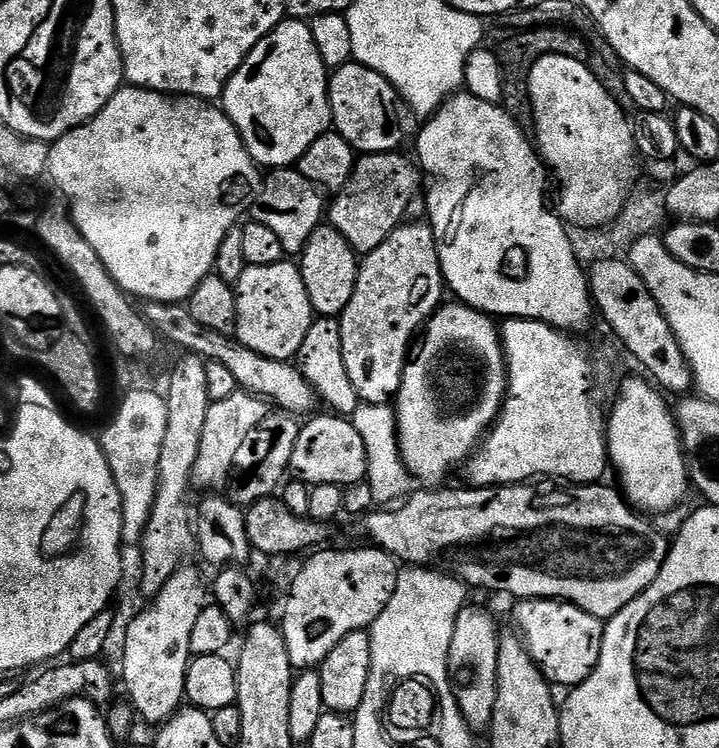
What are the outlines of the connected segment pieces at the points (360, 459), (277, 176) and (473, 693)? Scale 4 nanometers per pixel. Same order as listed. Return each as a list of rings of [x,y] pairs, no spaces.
[[[333,415],[331,419],[332,424],[305,423],[301,427],[298,442],[294,442],[291,471],[297,472],[300,475],[297,477],[309,486],[359,484],[368,475],[368,459],[364,453],[362,434],[358,434],[358,430],[354,430],[345,417]]]
[[[295,167],[277,168],[269,171],[267,175],[265,180],[263,177],[262,183],[251,201],[251,219],[262,222],[262,226],[274,230],[274,235],[278,237],[278,242],[282,242],[285,253],[299,254],[303,252],[306,242],[312,237],[314,230],[321,227],[322,221],[325,219],[326,200],[325,204],[323,200],[325,197],[309,180],[302,178],[302,174]]]
[[[465,606],[455,620],[448,655],[448,672],[454,698],[467,724],[474,732],[491,725],[494,702],[497,701],[497,660],[500,633],[493,618],[484,610]]]

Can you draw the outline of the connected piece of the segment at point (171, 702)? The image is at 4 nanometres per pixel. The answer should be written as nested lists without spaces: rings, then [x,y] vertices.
[[[181,566],[162,586],[162,590],[151,601],[145,604],[144,609],[133,618],[124,632],[124,688],[128,691],[131,707],[135,715],[146,723],[159,726],[165,724],[175,712],[180,711],[185,703],[186,697],[184,687],[186,686],[186,674],[188,673],[188,661],[192,659],[190,650],[190,634],[194,634],[194,622],[198,622],[198,614],[206,607],[204,592],[206,596],[206,580],[200,577],[196,568]]]

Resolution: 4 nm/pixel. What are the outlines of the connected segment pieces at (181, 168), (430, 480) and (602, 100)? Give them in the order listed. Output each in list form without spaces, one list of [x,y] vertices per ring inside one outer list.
[[[124,86],[114,94],[114,98],[110,98],[110,102],[106,102],[104,109],[94,119],[70,130],[62,138],[55,140],[50,147],[47,175],[52,176],[57,190],[68,199],[64,200],[78,231],[97,252],[105,270],[116,280],[121,292],[129,297],[141,296],[141,301],[153,304],[178,304],[187,301],[198,282],[205,280],[215,269],[218,246],[222,246],[222,238],[226,238],[230,229],[237,227],[239,220],[236,219],[239,218],[240,211],[243,208],[245,211],[246,205],[253,199],[254,189],[258,184],[258,165],[246,150],[244,140],[240,137],[238,129],[233,126],[231,118],[219,107],[212,107],[216,106],[191,96],[175,97],[163,92],[151,92],[149,88]]]
[[[459,302],[445,303],[436,309],[422,329],[424,345],[411,353],[404,366],[400,389],[394,401],[394,431],[404,465],[424,486],[440,486],[456,467],[476,451],[504,407],[508,391],[508,366],[500,345],[497,321]]]
[[[547,56],[532,67],[528,75],[528,98],[532,106],[535,143],[543,163],[560,183],[560,201],[554,204],[565,225],[602,228],[610,225],[628,200],[638,179],[638,153],[632,137],[629,117],[624,117],[620,104],[608,93],[608,88],[588,69],[583,60],[569,56]]]

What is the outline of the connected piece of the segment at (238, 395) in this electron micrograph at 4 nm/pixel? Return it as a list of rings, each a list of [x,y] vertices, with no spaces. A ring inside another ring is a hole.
[[[238,390],[230,394],[230,398],[222,398],[222,402],[208,405],[206,426],[202,426],[202,446],[198,446],[198,458],[192,468],[192,480],[204,490],[212,490],[223,476],[228,476],[236,468],[236,455],[242,450],[242,442],[252,440],[254,433],[263,425],[270,415],[269,409],[260,408],[261,397],[250,392]]]

